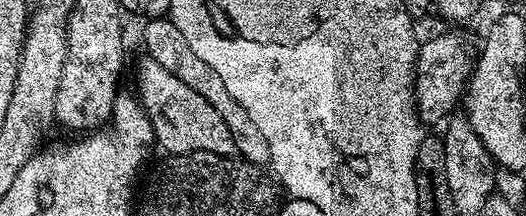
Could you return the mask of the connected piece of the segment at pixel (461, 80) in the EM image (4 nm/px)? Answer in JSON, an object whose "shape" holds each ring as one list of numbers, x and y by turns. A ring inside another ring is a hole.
{"shape":[[437,34,418,45,413,100,417,107,417,117,422,123,441,124,454,113,453,105,462,101,474,65,475,46,473,50,472,44,461,34]]}

